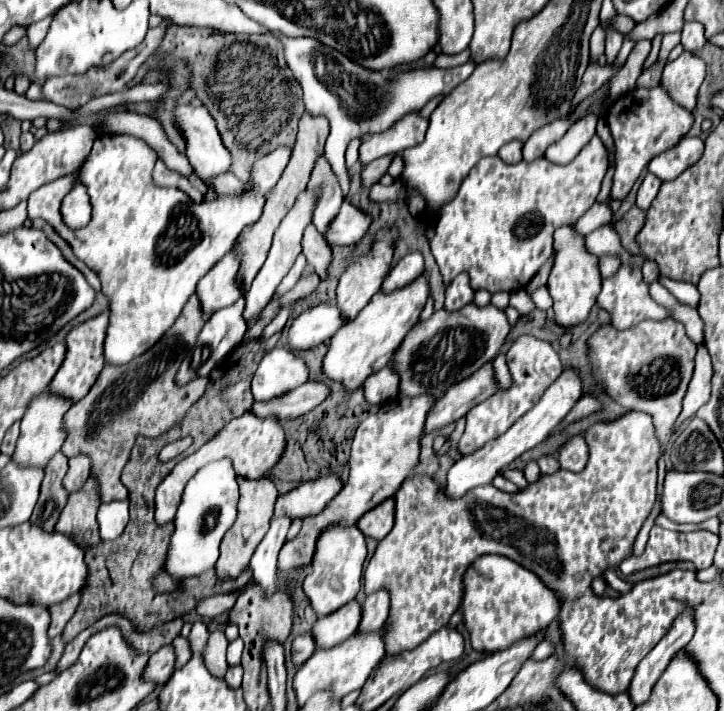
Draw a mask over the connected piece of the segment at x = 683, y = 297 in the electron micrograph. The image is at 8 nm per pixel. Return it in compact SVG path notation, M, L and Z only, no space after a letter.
M663 276L657 282L663 284L681 304L697 308L699 294L697 294L697 288L693 284L689 284L689 282L675 282L675 280L669 280L669 278L663 278Z

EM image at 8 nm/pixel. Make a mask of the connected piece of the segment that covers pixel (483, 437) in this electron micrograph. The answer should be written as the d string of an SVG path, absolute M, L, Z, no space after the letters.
M519 336L507 352L507 364L509 364L509 370L513 376L513 386L507 392L497 392L495 396L473 406L467 412L467 416L465 416L467 428L457 444L457 450L461 454L471 454L477 448L481 448L485 442L505 434L527 410L531 410L539 402L545 388L549 388L555 382L555 378L563 372L559 354L551 348L549 342L539 340L535 336Z

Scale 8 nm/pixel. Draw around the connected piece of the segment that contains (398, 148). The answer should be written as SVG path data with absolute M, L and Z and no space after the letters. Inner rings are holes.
M413 112L405 114L405 118L399 118L399 122L395 122L395 126L389 130L367 136L359 148L361 164L369 164L385 154L401 154L405 148L421 144L427 124L427 118L421 118L419 112Z

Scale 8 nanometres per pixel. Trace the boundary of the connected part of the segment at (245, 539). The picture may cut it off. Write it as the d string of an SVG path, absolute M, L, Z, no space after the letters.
M239 478L239 486L241 486L241 500L239 500L237 520L229 528L229 534L225 534L221 542L221 556L215 564L219 578L237 578L237 574L241 574L249 566L253 550L269 530L269 520L273 516L273 508L277 500L277 488L269 478L259 478L259 480Z

